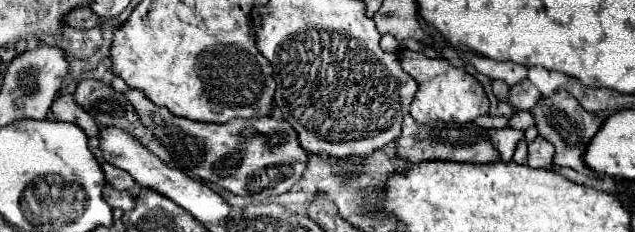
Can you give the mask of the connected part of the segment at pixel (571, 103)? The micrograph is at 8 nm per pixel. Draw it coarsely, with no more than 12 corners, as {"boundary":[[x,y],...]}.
{"boundary":[[567,91],[543,95],[535,127],[555,147],[553,163],[579,173],[601,117]]}

